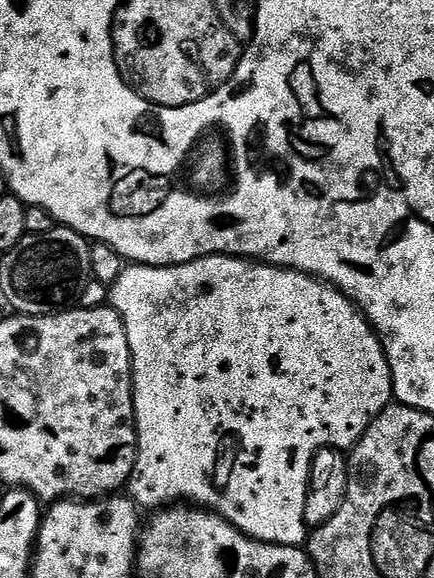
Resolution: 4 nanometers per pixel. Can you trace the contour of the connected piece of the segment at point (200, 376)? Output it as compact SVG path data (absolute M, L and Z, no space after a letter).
M226 255L202 257L184 265L128 264L119 278L109 286L109 305L117 310L123 320L131 352L137 448L129 493L136 506L163 507L168 503L194 503L218 513L254 541L264 541L270 545L302 546L309 536L305 507L311 465L315 456L320 449L350 450L362 439L375 416L393 401L387 351L379 340L379 334L364 317L359 306L352 303L334 285L328 285L318 277L310 277L308 273L283 269L280 265L265 265L262 261L252 261L245 257Z

